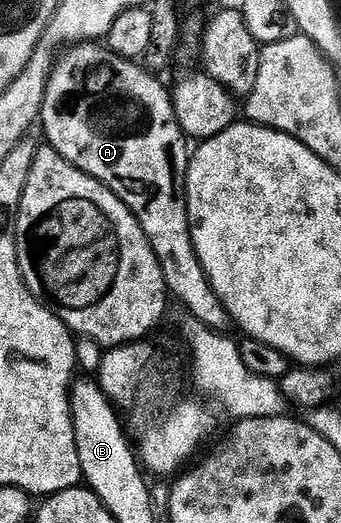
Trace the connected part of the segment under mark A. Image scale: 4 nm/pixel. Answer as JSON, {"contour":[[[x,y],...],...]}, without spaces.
{"contour":[[[74,43],[56,57],[53,69],[50,70],[39,124],[45,127],[48,147],[63,154],[67,162],[112,190],[133,211],[133,217],[147,234],[159,258],[170,297],[174,301],[178,300],[188,315],[194,316],[208,328],[225,330],[230,327],[231,317],[215,294],[193,245],[189,201],[185,190],[191,144],[177,121],[170,89],[165,89],[157,80],[160,79],[138,61],[115,54],[104,43]]]}

